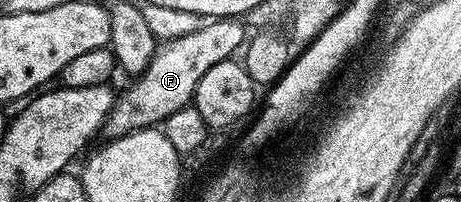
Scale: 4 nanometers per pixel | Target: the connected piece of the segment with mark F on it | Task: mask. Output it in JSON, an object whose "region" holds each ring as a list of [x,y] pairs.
{"region":[[[232,17],[209,19],[201,23],[198,29],[171,38],[166,45],[158,44],[150,65],[122,97],[120,94],[114,100],[113,109],[105,120],[104,136],[112,139],[133,133],[136,129],[160,126],[160,121],[168,122],[175,111],[186,108],[193,100],[195,87],[199,87],[199,79],[203,79],[215,63],[230,60],[236,54],[233,52],[237,48],[238,52],[246,44],[247,32],[243,22]]]}

